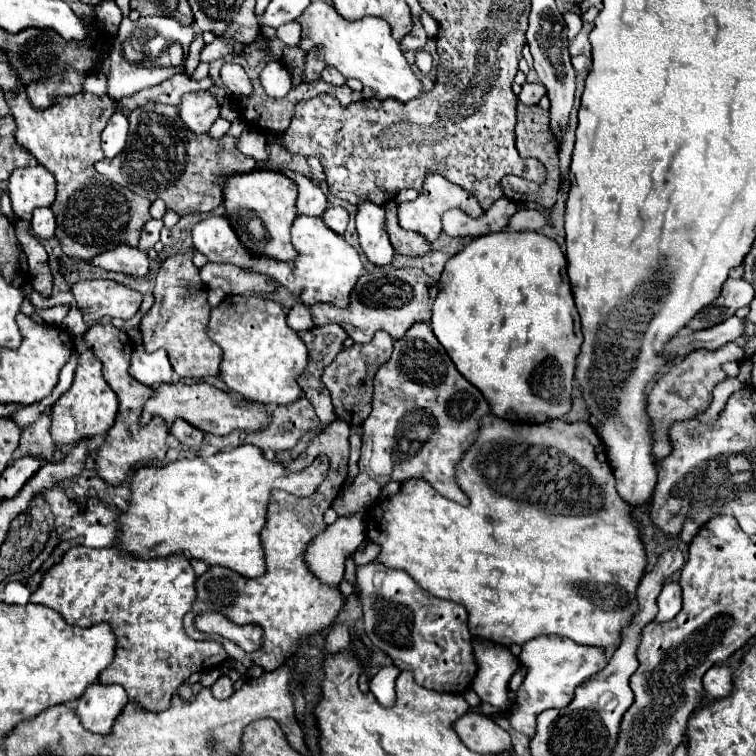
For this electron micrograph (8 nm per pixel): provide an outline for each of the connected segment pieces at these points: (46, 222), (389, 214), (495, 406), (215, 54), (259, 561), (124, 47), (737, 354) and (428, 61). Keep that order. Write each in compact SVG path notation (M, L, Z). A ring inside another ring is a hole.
M38 208L34 210L34 218L32 218L32 232L38 238L52 238L56 230L56 220L50 208Z
M390 200L382 206L386 210L386 232L390 236L394 250L400 254L408 254L408 256L412 256L412 254L422 256L422 254L430 252L430 244L420 234L414 234L410 230L404 230L398 226L396 206L398 206L396 200Z
M494 232L494 234L486 234L480 238L474 238L462 252L454 254L446 266L444 272L440 276L440 284L438 284L438 298L434 302L432 308L432 330L436 334L436 338L440 340L440 344L444 346L444 350L448 352L448 356L452 358L452 362L456 364L458 372L470 382L474 384L486 398L490 412L496 418L502 420L512 420L512 422L528 422L528 424L544 424L556 418L562 418L570 412L572 408L572 384L574 384L574 368L576 368L576 356L580 354L580 346L568 346L574 340L574 314L576 314L576 306L574 306L574 298L572 298L572 290L568 284L568 274L566 274L566 258L560 250L560 246L538 232Z
M216 38L212 44L204 46L202 54L200 54L200 60L202 62L212 62L212 60L218 60L218 58L226 58L226 54L230 52L236 52L236 54L242 54L244 46L238 44L238 42L230 42L230 44L224 44L224 40Z
M242 444L228 452L218 452L210 458L182 458L172 464L164 466L142 466L134 472L134 478L130 480L130 500L128 508L118 518L118 536L114 546L120 550L120 554L134 554L138 558L158 558L170 552L178 552L178 546L182 552L190 554L196 560L206 562L208 566L224 566L230 568L246 578L258 578L266 572L264 564L264 552L260 546L260 530L266 522L266 504L270 498L272 488L274 490L286 490L294 496L312 496L322 480L328 474L328 460L316 458L308 468L296 474L286 474L282 464L268 462L264 454L250 444Z
M140 16L136 22L130 18L124 18L120 24L120 30L116 34L112 52L110 52L110 78L108 78L108 96L114 100L122 100L124 96L136 94L144 88L156 86L162 80L172 78L174 74L182 72L184 66L158 66L158 56L172 44L180 44L184 54L190 48L192 40L196 36L194 26L184 26L176 22L174 18L166 16Z
M728 342L712 352L696 350L696 352L688 354L684 358L684 362L676 362L674 366L668 368L668 372L664 372L660 378L656 378L656 382L648 394L648 408L646 408L648 418L650 418L650 434L654 438L652 456L656 460L666 458L666 454L670 454L670 442L666 438L666 430L670 430L670 422L688 420L688 418L702 414L710 406L714 386L726 378L722 364L724 362L740 362L742 358L744 358L744 350L738 344ZM684 384L696 384L696 386L684 386ZM680 398L686 398L686 400L680 400Z
M420 50L416 52L415 64L423 74L428 74L433 67L433 56L424 50Z

